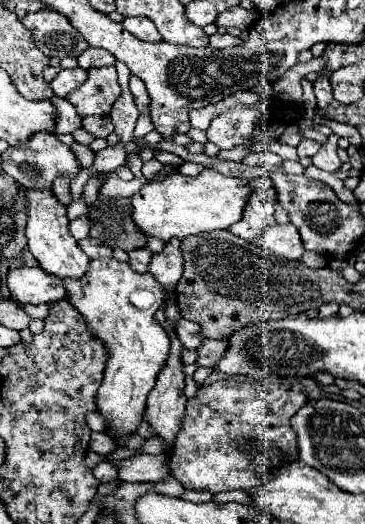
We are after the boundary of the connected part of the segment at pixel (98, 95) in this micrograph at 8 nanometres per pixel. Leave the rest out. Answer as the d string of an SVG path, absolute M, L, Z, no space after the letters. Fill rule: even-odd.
M92 68L88 70L88 80L66 100L78 110L80 116L90 114L110 114L112 104L120 96L116 68Z

